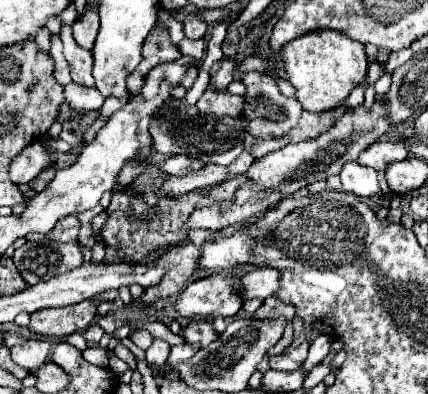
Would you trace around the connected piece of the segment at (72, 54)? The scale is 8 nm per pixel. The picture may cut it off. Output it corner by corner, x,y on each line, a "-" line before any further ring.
70,25
60,27
60,39
64,43
64,57
70,65
70,75
72,81
84,87
94,87
94,77
92,77
92,51
80,49
76,41
72,41
72,31

